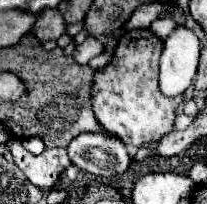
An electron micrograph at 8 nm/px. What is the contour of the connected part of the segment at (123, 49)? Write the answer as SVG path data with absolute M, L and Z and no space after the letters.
M130 30L118 40L114 56L108 66L94 72L92 108L100 126L122 138L124 144L144 146L160 140L174 130L176 108L182 96L168 98L158 88L158 58L162 54L162 40L150 30Z

